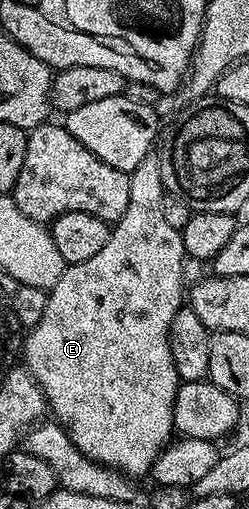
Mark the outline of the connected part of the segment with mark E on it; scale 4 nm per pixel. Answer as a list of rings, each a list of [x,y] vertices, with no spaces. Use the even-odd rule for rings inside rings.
[[[153,151],[145,159],[141,159],[141,163],[137,163],[137,167],[129,175],[129,207],[125,207],[125,215],[114,222],[109,243],[105,243],[105,247],[101,247],[101,251],[97,251],[93,259],[85,259],[85,263],[67,265],[64,268],[55,286],[47,293],[45,315],[41,315],[37,324],[30,326],[28,333],[31,334],[28,337],[26,334],[21,341],[22,364],[31,372],[31,378],[41,387],[50,416],[69,435],[69,439],[73,439],[73,443],[85,456],[93,459],[98,465],[115,469],[132,479],[146,478],[155,460],[172,440],[175,429],[173,417],[175,396],[181,384],[177,371],[173,367],[173,351],[169,351],[169,327],[173,323],[173,315],[177,315],[177,311],[185,305],[185,285],[183,289],[185,254],[182,232],[169,227],[169,222],[161,211],[164,196],[159,153]]]

